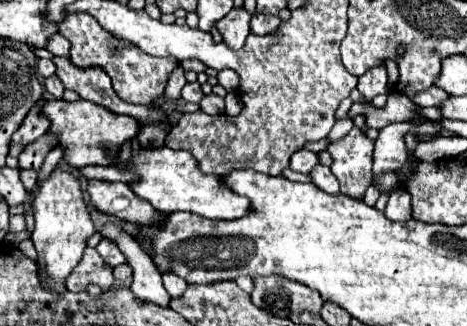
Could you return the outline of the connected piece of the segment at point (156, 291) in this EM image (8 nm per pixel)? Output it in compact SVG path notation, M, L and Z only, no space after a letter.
M113 223L105 225L101 233L103 233L103 237L107 237L119 245L123 255L127 257L127 263L133 267L133 291L131 293L135 293L135 297L139 297L139 301L151 301L153 305L169 307L171 297L163 287L159 269L155 267L151 257L135 243L135 239L131 235L127 237L127 233Z

